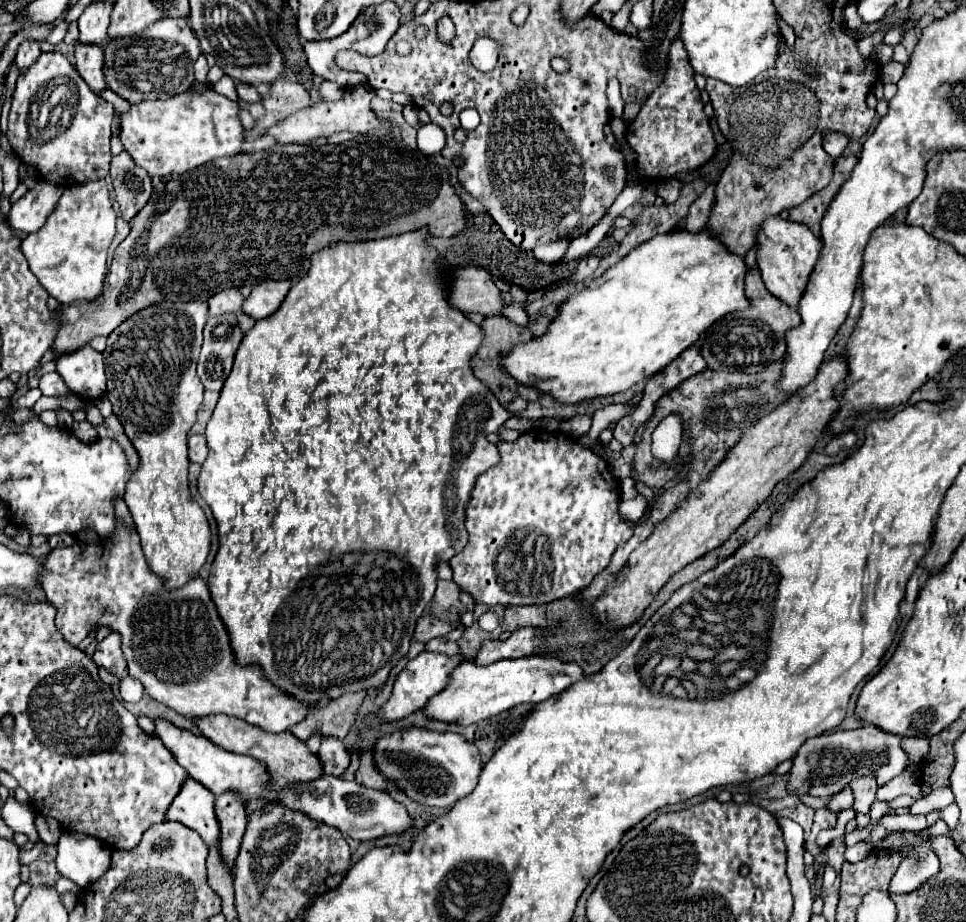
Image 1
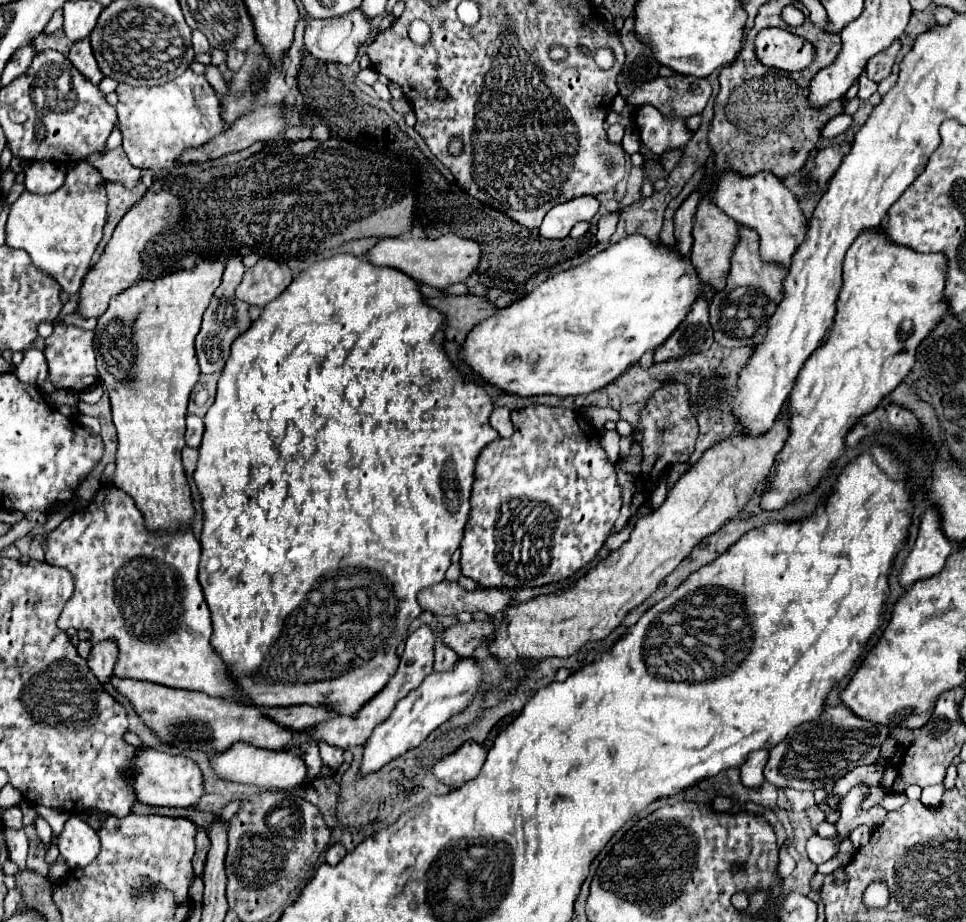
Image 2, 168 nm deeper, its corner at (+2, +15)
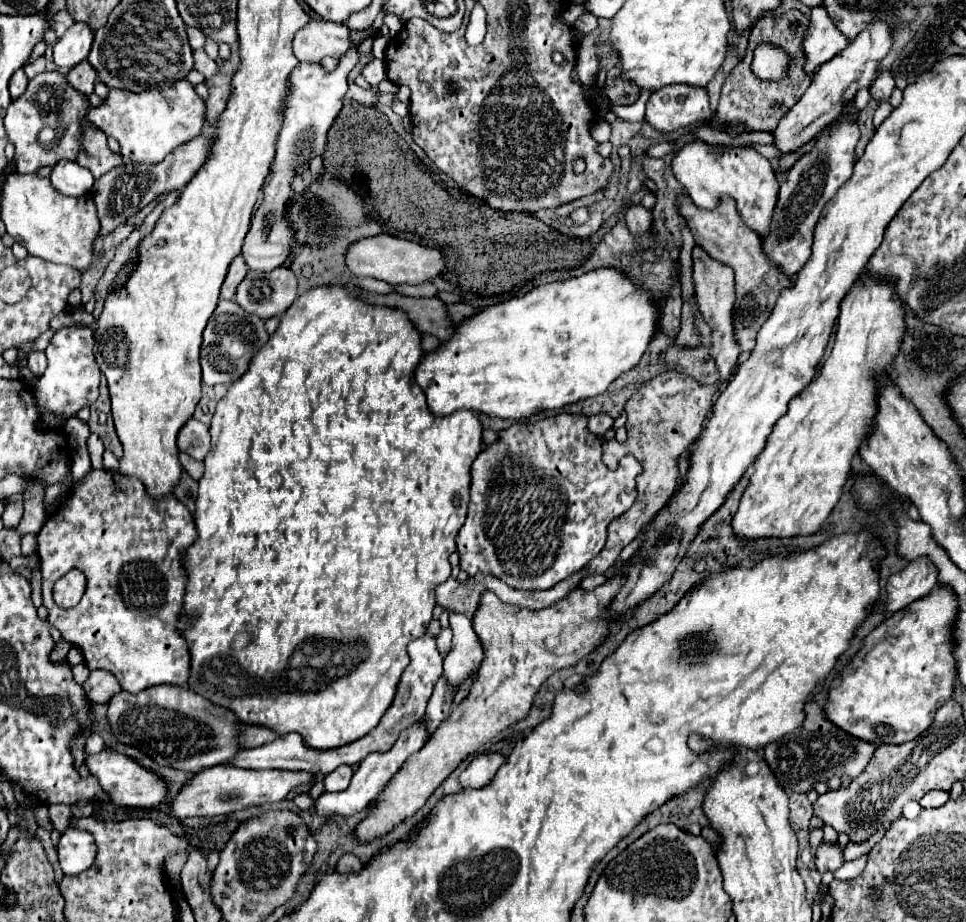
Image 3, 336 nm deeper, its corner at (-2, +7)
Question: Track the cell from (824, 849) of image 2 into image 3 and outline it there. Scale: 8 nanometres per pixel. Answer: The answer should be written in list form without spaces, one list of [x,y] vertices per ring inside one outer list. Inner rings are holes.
[[[821,844],[815,852],[815,868],[823,874],[827,870],[837,870],[843,864],[843,852],[837,844]]]

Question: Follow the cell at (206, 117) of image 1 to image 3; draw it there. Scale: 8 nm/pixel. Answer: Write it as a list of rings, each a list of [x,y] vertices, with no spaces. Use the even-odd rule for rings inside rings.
[[[179,80],[173,88],[139,94],[113,88],[99,106],[87,108],[87,120],[107,136],[113,136],[121,146],[121,154],[129,160],[157,164],[173,152],[173,148],[201,134],[205,126],[205,102],[187,80]]]

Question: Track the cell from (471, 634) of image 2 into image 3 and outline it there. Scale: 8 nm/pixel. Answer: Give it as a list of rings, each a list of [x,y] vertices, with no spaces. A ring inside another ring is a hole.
[[[443,628],[441,634],[437,636],[437,650],[441,656],[445,656],[451,648],[451,628]]]

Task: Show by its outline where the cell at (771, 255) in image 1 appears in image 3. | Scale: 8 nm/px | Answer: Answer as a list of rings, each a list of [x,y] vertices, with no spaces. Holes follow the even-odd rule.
[[[691,140],[673,154],[671,170],[685,186],[693,204],[699,208],[713,208],[721,194],[729,194],[739,210],[743,222],[763,234],[771,224],[771,214],[777,204],[779,180],[767,158],[751,146],[711,146],[703,140]]]

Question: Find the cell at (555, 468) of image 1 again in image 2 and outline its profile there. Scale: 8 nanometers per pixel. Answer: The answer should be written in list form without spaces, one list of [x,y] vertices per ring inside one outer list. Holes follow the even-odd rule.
[[[529,406],[517,412],[513,410],[511,422],[515,428],[513,436],[497,438],[477,458],[475,484],[471,492],[471,512],[469,512],[469,522],[465,526],[465,536],[461,542],[461,560],[459,560],[461,574],[475,580],[483,588],[539,588],[551,582],[561,582],[565,578],[571,578],[577,570],[587,566],[603,548],[607,536],[611,534],[615,526],[615,520],[621,508],[621,488],[617,484],[615,466],[609,462],[605,450],[599,444],[599,432],[593,428],[593,424],[585,422],[579,412],[567,410],[567,408],[551,408],[551,406]]]

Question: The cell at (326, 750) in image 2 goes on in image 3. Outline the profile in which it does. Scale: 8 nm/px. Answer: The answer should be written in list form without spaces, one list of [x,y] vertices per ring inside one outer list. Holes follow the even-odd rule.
[[[341,766],[341,768],[333,770],[333,772],[327,774],[327,778],[325,778],[325,790],[327,790],[327,792],[343,792],[343,790],[349,786],[351,776],[353,776],[351,766]]]

